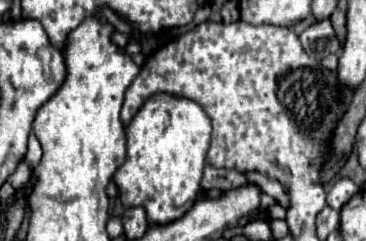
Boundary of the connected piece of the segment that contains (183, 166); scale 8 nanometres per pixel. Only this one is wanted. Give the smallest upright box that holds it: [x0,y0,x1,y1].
[113,93,211,225]

